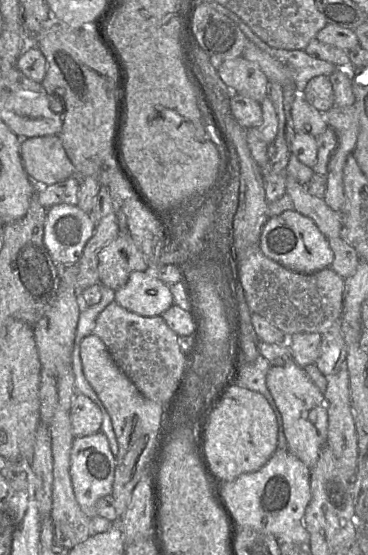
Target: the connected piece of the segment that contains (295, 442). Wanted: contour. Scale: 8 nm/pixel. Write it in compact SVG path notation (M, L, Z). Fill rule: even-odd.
M294 360L283 366L272 365L266 375L266 381L283 418L287 449L311 469L327 444L328 409L324 394L310 379L305 368Z

